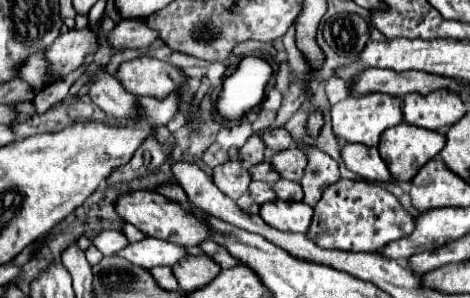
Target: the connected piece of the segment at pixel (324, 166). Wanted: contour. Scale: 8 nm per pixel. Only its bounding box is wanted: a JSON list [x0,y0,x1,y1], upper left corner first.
[301,148,339,206]

